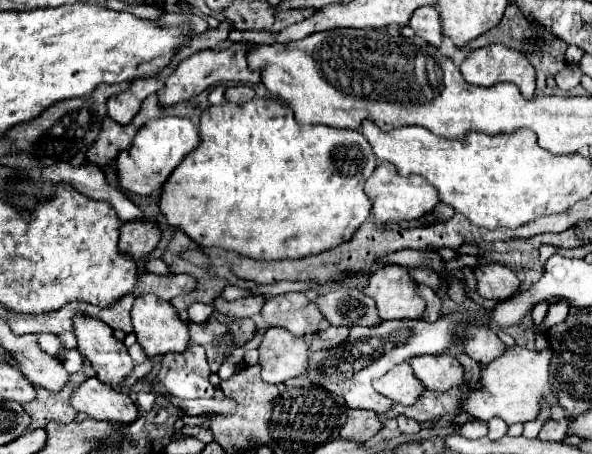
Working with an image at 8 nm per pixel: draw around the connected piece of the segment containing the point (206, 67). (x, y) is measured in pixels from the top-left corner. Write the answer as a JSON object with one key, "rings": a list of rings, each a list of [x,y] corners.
{"rings":[[[233,43],[229,49],[221,49],[221,51],[215,51],[215,49],[205,49],[205,51],[199,51],[191,57],[187,57],[185,61],[181,61],[177,65],[177,69],[165,79],[165,87],[161,89],[159,93],[159,101],[161,105],[175,105],[179,101],[185,101],[193,95],[199,95],[201,91],[205,91],[207,87],[211,85],[217,85],[217,83],[223,83],[223,81],[245,81],[245,83],[257,83],[257,77],[259,73],[255,71],[249,71],[247,69],[247,45],[245,43]]]}

